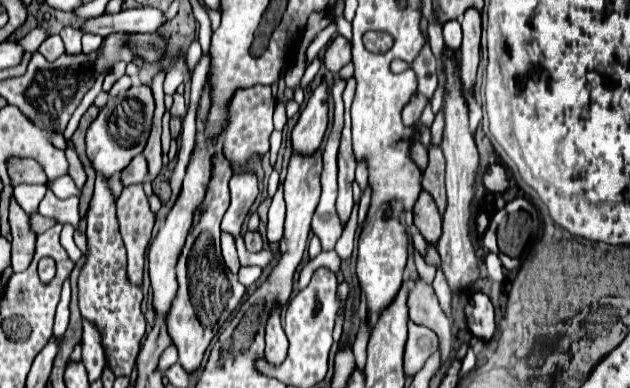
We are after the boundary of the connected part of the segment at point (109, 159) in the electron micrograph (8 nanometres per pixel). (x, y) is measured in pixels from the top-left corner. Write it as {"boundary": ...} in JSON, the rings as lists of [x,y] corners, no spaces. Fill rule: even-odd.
{"boundary":[[[145,84],[131,86],[125,94],[119,94],[115,98],[109,98],[109,102],[101,108],[99,116],[91,122],[85,134],[87,144],[87,158],[93,164],[93,170],[97,174],[103,174],[103,178],[111,178],[113,174],[123,172],[123,168],[143,152],[143,144],[147,142],[149,130],[151,130],[151,118],[153,118],[155,102],[151,88]],[[115,128],[117,134],[111,132]]]}

